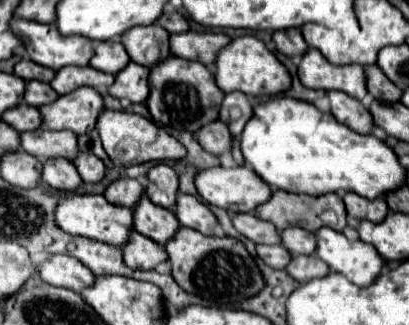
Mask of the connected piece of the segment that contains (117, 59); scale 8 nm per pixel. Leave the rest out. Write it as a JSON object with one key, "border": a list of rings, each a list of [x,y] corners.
{"border":[[[117,40],[95,42],[95,56],[91,58],[91,66],[93,68],[99,68],[101,72],[111,72],[115,76],[129,62],[131,62],[131,58],[125,52],[121,42],[117,42]]]}

